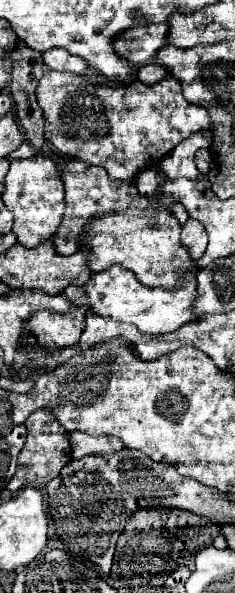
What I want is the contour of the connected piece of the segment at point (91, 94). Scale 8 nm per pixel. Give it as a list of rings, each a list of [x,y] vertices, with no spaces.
[[[47,71],[37,87],[37,103],[45,115],[45,139],[51,141],[61,153],[85,161],[89,165],[103,167],[115,181],[133,181],[145,167],[161,163],[183,139],[195,131],[209,129],[209,115],[203,107],[185,101],[181,85],[175,77],[167,77],[161,83],[145,85],[133,81],[125,87],[109,87],[99,83],[85,83],[85,77],[61,71]]]

